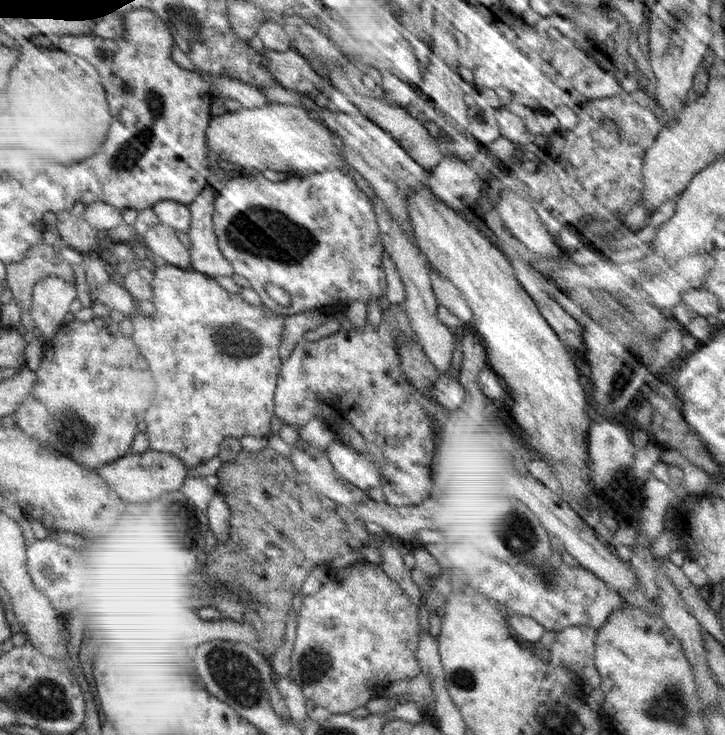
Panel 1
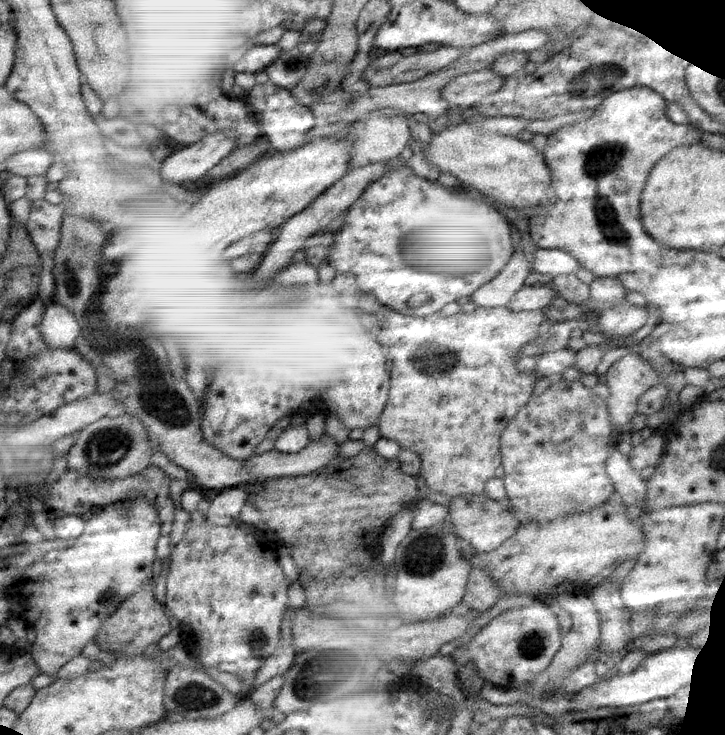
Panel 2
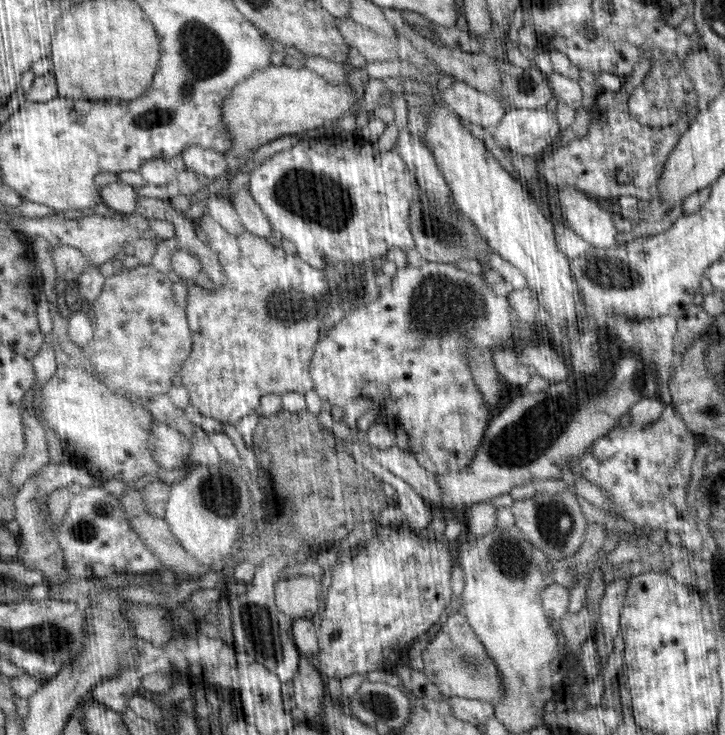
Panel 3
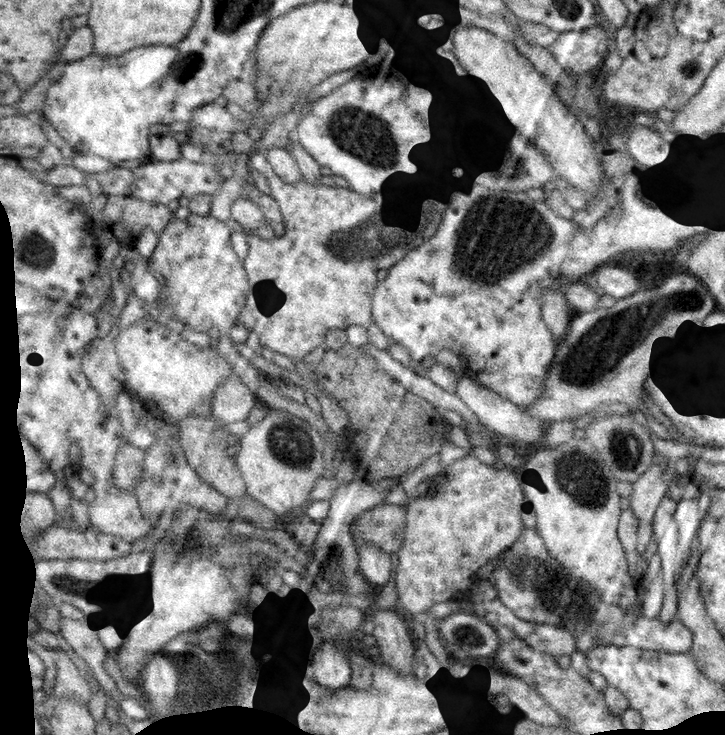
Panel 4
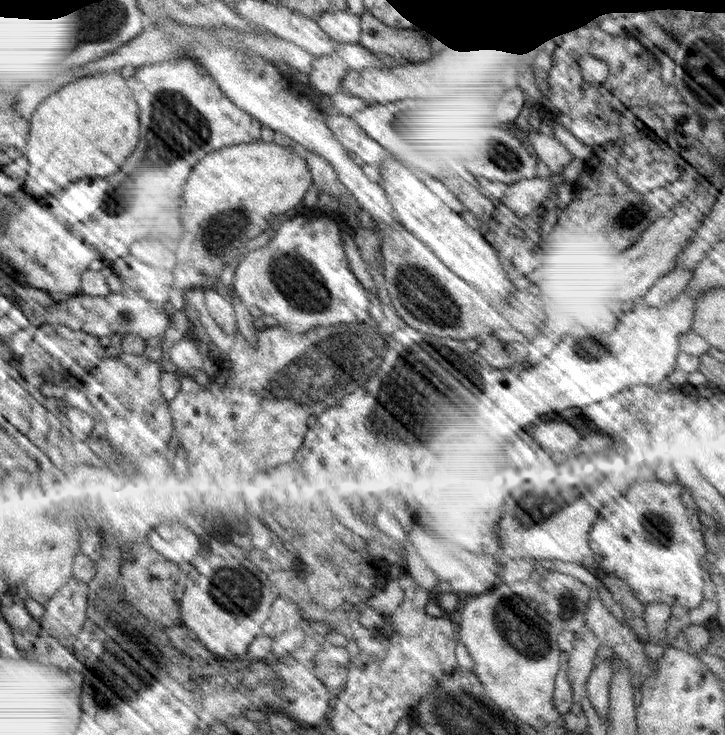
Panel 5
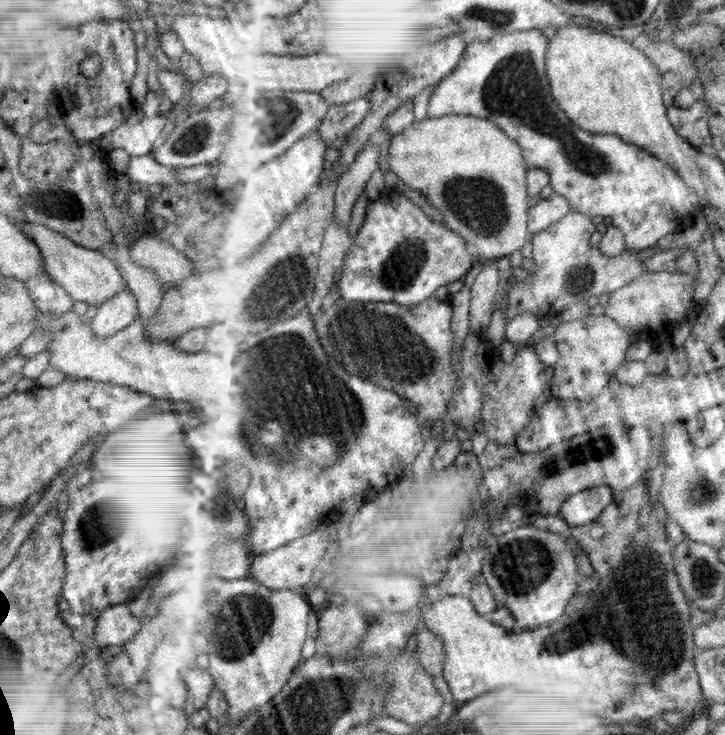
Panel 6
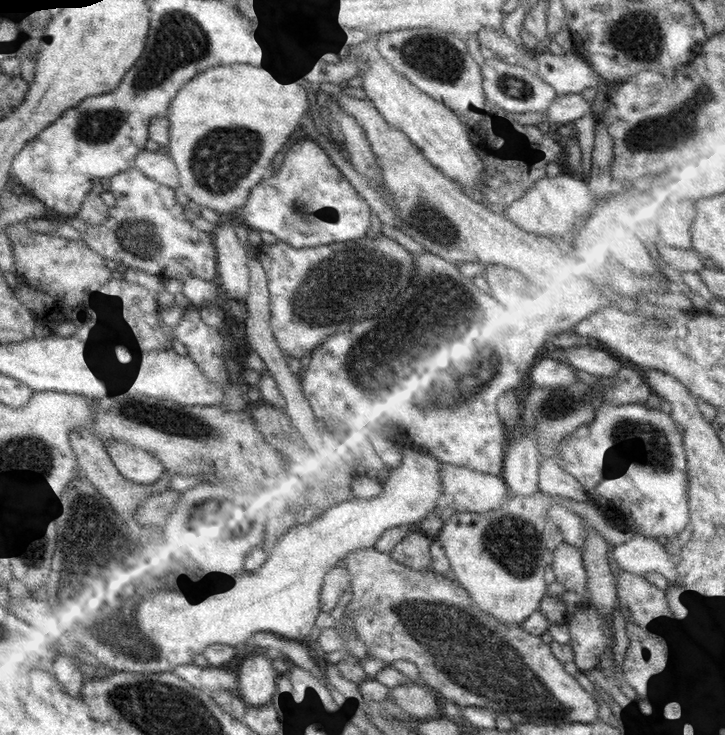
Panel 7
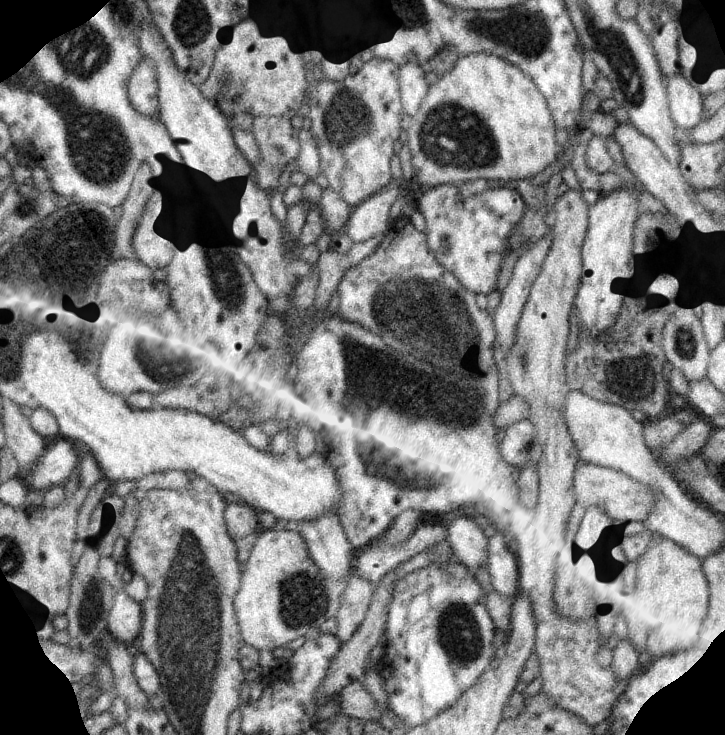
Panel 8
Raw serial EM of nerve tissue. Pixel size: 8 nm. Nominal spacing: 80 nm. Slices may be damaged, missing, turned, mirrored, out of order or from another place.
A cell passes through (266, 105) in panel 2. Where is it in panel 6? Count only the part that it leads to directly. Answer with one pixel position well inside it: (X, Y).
(143, 168)

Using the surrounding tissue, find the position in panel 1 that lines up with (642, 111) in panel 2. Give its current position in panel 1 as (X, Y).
(136, 38)

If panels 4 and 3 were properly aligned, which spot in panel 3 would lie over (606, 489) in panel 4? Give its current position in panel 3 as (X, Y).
(533, 568)

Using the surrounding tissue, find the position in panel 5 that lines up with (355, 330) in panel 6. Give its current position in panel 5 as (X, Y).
(357, 346)

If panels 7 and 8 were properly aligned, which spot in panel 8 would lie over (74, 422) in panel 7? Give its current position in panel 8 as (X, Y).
(154, 169)

